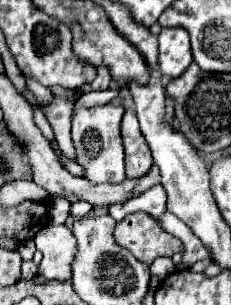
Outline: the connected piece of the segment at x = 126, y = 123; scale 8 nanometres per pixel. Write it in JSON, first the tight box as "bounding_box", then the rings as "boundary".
{"bounding_box":[121,107,153,177],"boundary":[[[131,107],[125,109],[123,123],[121,123],[121,135],[123,135],[123,147],[125,147],[125,171],[127,177],[141,177],[149,167],[153,165],[151,149],[141,135],[141,129],[137,125],[137,115]]]}

